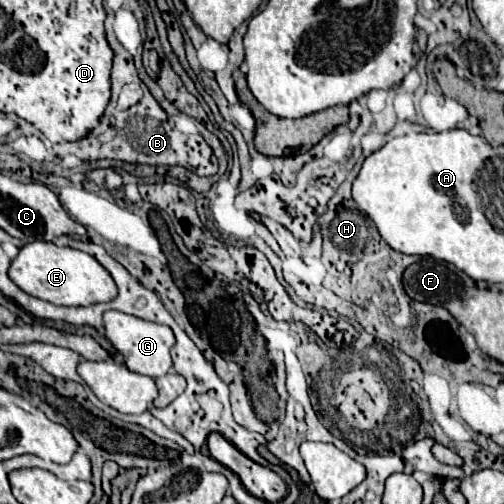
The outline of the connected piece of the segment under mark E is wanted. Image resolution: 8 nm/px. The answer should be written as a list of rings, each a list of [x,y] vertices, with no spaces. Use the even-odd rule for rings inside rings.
[[[35,240],[25,244],[11,260],[7,274],[29,296],[57,306],[91,306],[97,302],[109,302],[117,296],[117,286],[111,274],[93,256],[67,246],[59,248],[53,242]]]

